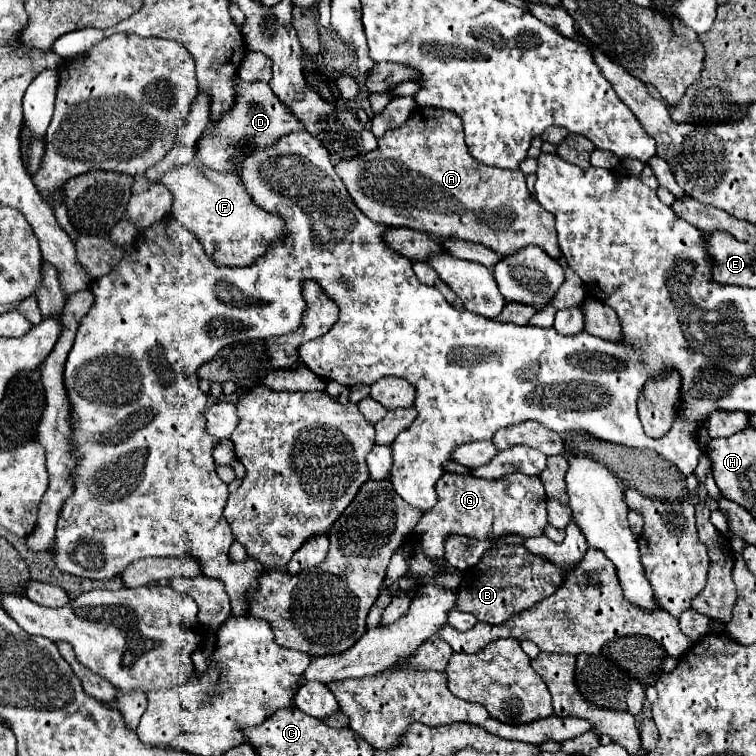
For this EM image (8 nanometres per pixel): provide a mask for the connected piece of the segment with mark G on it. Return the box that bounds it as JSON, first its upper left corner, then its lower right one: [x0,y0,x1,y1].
[416,473,548,561]

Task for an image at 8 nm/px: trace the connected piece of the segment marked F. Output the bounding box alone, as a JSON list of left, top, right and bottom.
[158,159,284,267]

